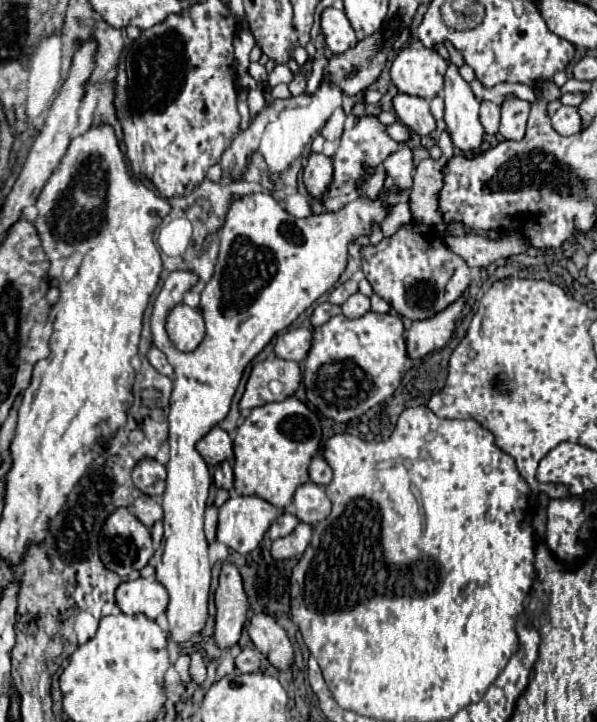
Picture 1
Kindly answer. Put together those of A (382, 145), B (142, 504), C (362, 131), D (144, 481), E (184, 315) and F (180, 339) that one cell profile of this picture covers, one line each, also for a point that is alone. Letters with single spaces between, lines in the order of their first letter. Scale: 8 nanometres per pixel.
A C
B
D
E F

